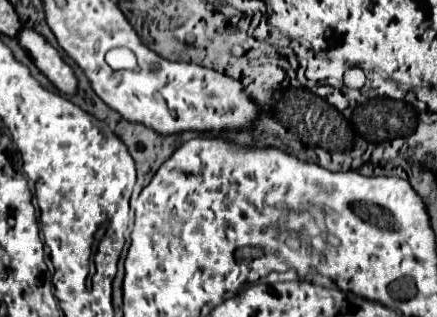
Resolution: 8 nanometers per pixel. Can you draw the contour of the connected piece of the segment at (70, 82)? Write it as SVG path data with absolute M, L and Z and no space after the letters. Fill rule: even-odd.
M22 30L18 34L18 42L22 50L32 58L32 62L38 66L38 70L64 94L74 96L78 92L78 80L74 76L74 70L60 58L56 48L52 48L44 36L40 36L34 30Z

